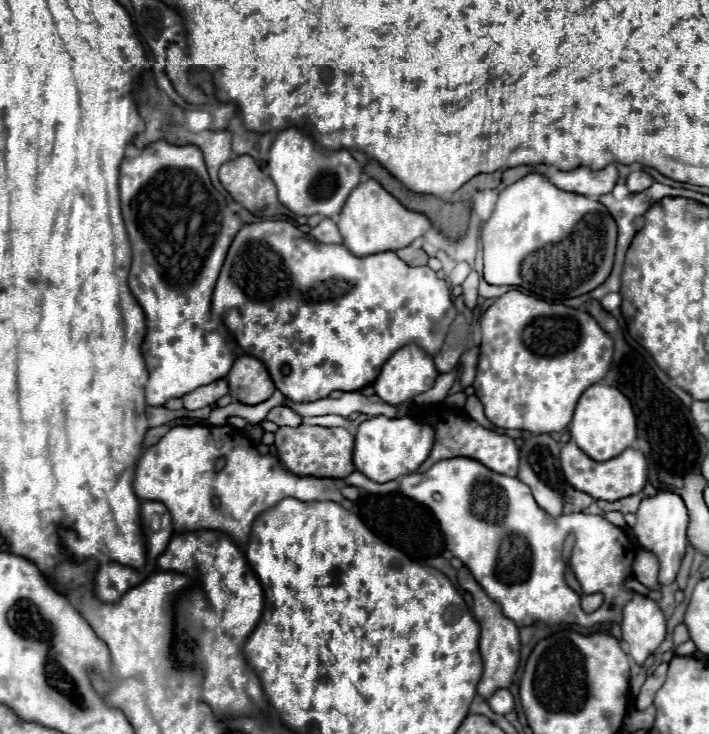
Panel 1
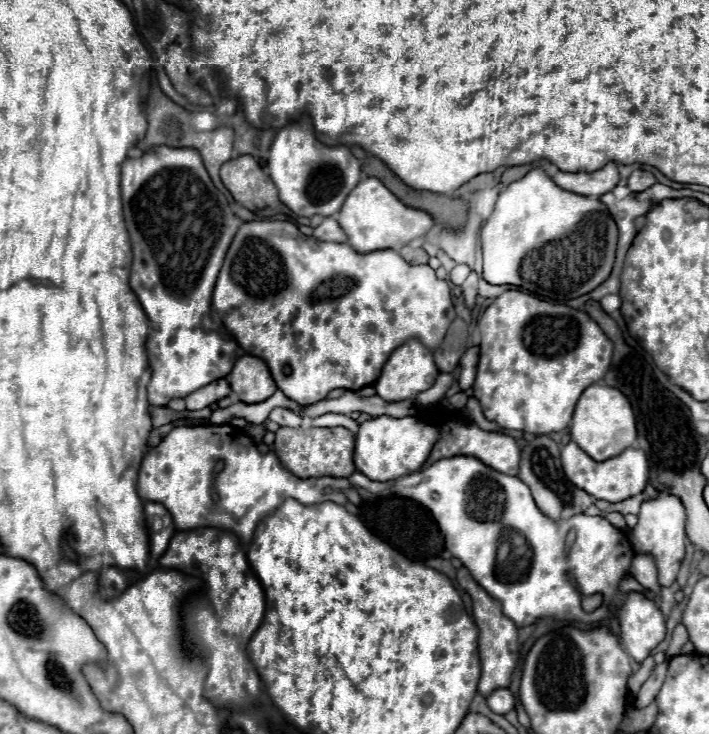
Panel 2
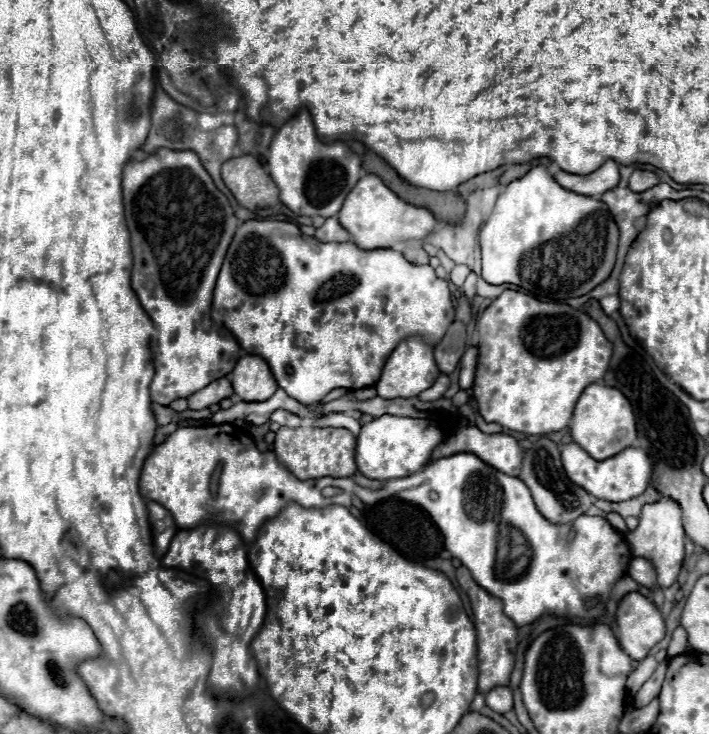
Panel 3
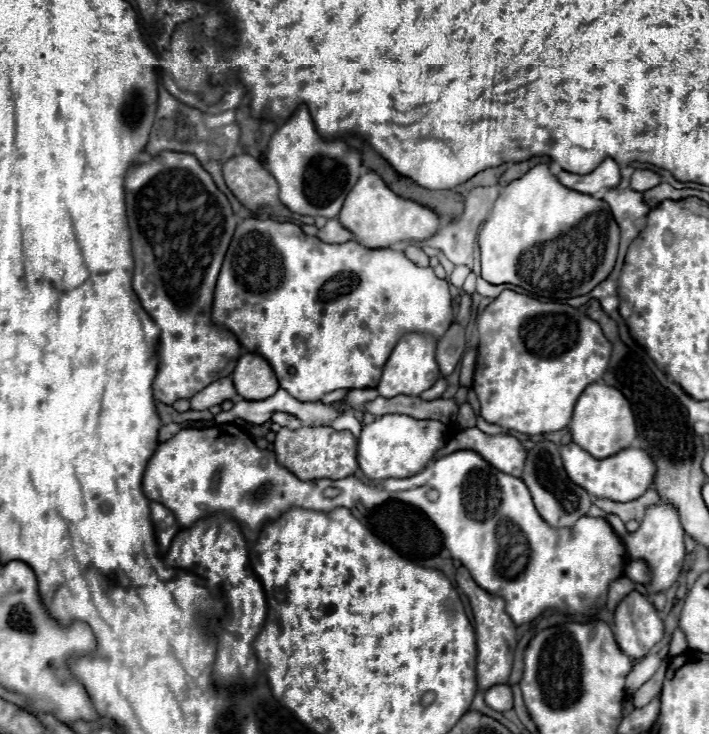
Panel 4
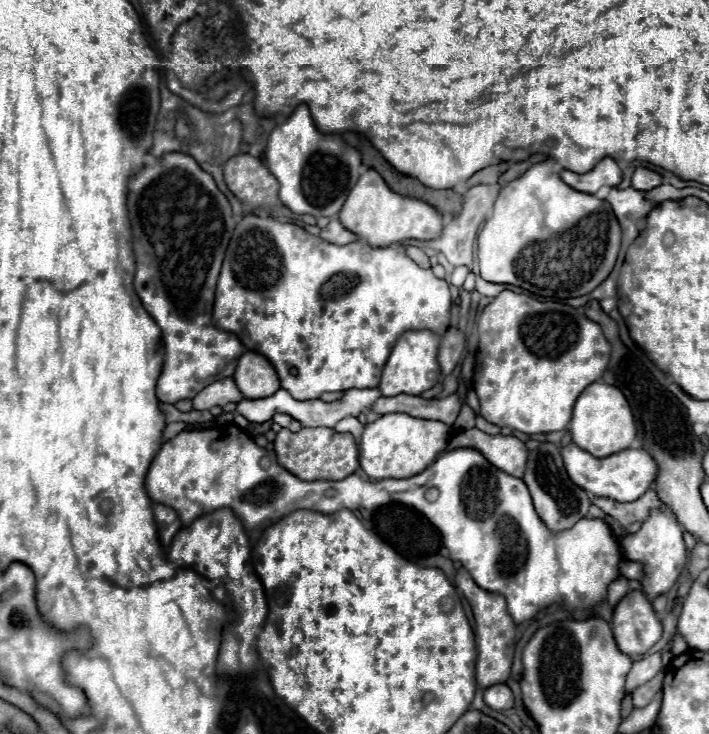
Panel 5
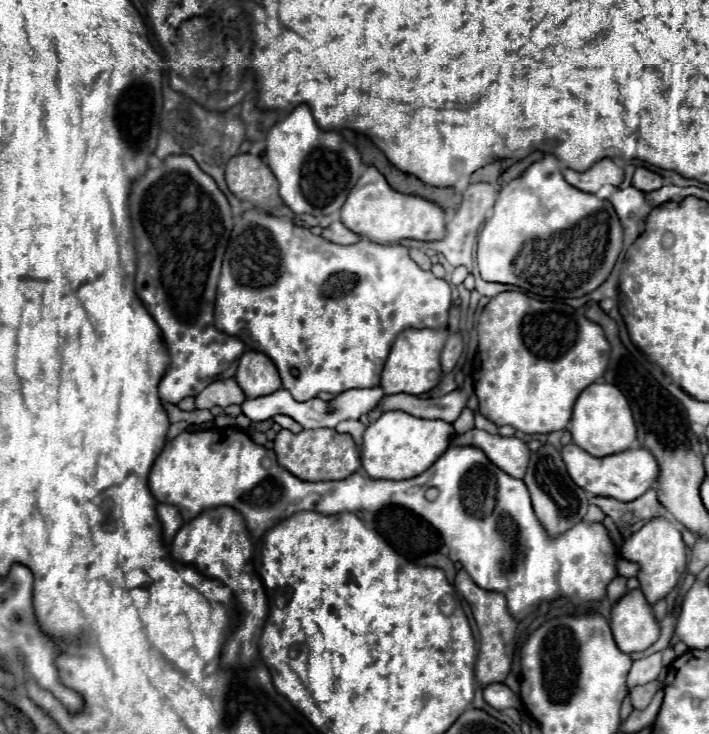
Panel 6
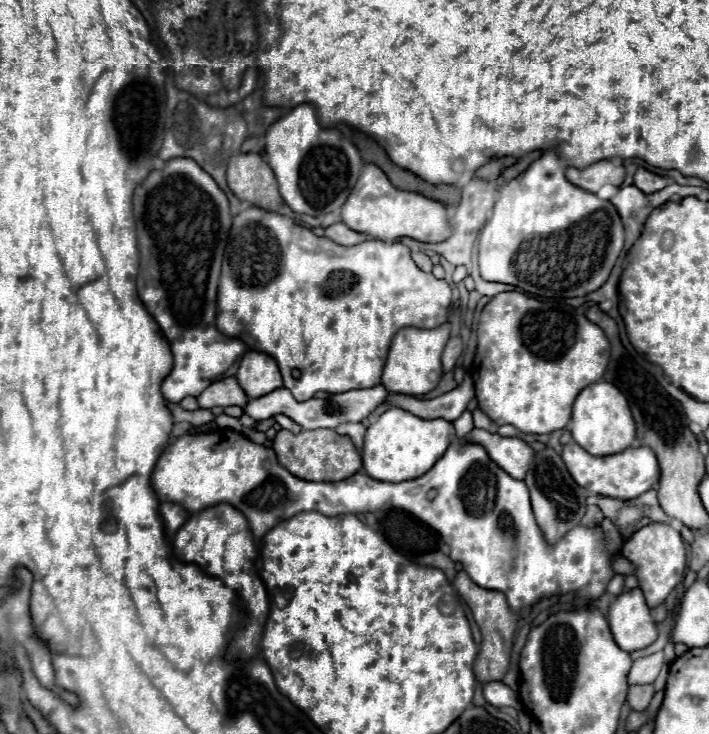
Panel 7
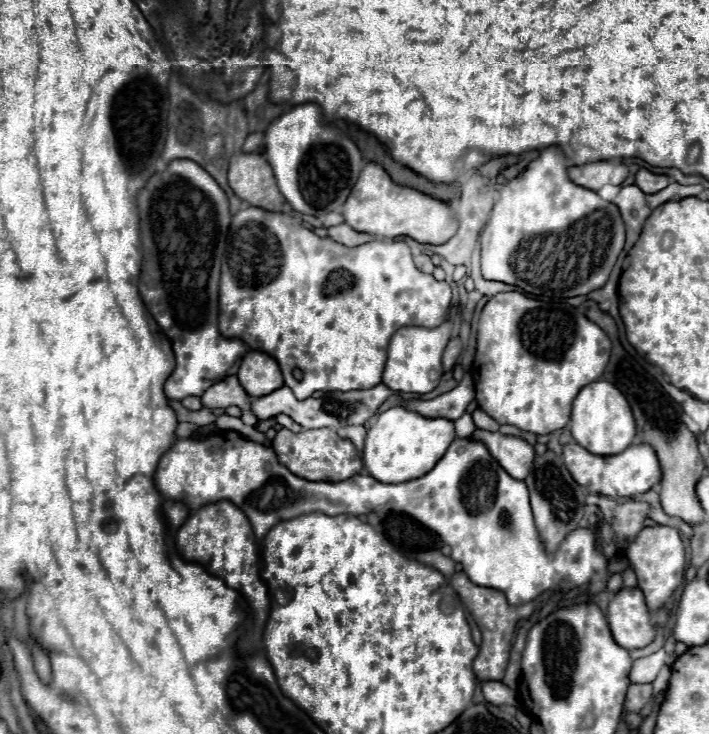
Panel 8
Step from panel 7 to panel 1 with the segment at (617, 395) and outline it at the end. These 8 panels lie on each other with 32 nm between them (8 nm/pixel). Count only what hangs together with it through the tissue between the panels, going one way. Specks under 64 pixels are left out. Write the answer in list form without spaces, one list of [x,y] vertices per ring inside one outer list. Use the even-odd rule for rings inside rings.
[[[594,384],[580,396],[568,430],[572,442],[576,442],[592,460],[604,462],[632,446],[636,440],[636,416],[630,400],[620,390],[606,384]]]

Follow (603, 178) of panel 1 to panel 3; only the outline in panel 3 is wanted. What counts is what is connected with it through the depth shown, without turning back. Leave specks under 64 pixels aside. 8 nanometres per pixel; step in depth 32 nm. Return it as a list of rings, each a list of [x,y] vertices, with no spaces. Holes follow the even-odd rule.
[[[608,160],[602,168],[590,174],[570,174],[560,170],[554,174],[554,180],[566,190],[572,190],[584,196],[596,196],[616,188],[620,174],[618,174],[618,164],[614,160]]]

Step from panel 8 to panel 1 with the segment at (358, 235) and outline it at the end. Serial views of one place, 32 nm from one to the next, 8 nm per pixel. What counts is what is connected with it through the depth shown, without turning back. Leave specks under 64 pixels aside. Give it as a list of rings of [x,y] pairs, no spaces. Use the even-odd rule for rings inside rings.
[[[324,218],[316,228],[310,230],[310,236],[322,244],[340,244],[342,242],[342,236],[338,232],[338,226],[334,220],[330,218]]]

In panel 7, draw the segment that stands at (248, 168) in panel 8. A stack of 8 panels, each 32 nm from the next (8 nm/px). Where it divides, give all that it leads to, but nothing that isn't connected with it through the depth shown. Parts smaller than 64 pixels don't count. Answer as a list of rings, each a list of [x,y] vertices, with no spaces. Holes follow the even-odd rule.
[[[238,154],[228,160],[226,180],[230,190],[240,198],[250,202],[256,208],[286,214],[292,210],[284,204],[278,182],[270,170],[270,166],[258,154]]]

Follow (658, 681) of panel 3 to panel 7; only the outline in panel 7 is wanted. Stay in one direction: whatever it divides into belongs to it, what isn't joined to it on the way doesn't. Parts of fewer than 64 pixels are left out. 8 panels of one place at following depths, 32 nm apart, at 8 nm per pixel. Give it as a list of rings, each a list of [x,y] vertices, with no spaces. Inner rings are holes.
[[[642,684],[642,686],[630,686],[628,690],[628,702],[632,710],[646,710],[650,700],[654,696],[654,684]]]

